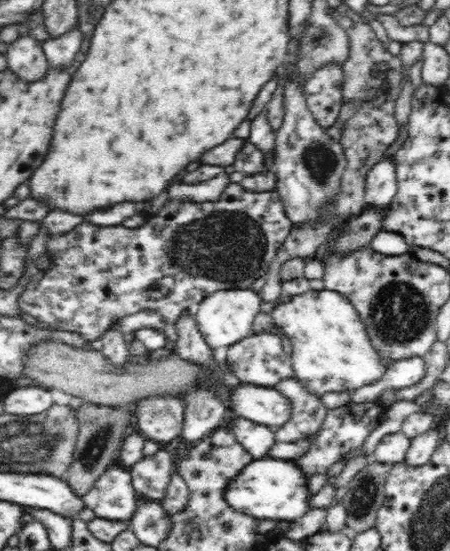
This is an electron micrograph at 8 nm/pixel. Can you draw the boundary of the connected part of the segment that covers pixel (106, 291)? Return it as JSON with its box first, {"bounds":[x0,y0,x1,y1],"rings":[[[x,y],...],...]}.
{"bounds":[17,181,292,342],"rings":[[[229,181],[217,200],[166,202],[158,214],[151,215],[140,227],[97,226],[85,221],[62,235],[51,237],[45,252],[50,264],[31,278],[18,296],[17,304],[47,328],[79,333],[89,342],[100,338],[115,318],[124,318],[141,308],[156,308],[173,322],[183,306],[199,302],[215,290],[251,288],[255,280],[267,278],[272,262],[291,232],[292,226],[274,188],[251,191]]]}

